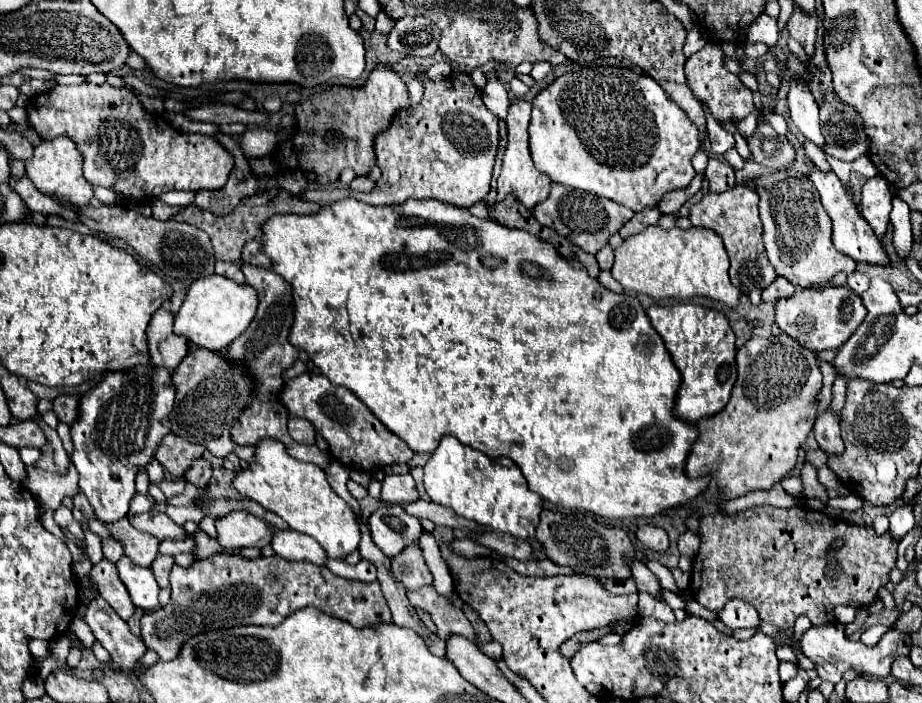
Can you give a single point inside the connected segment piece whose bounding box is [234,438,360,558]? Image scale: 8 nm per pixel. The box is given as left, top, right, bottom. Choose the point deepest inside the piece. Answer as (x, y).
(299, 493)

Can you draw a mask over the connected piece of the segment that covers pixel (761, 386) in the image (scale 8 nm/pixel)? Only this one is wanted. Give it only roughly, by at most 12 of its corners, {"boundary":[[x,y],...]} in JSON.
{"boundary":[[748,340],[722,412],[696,422],[704,496],[768,490],[796,466],[818,354]]}

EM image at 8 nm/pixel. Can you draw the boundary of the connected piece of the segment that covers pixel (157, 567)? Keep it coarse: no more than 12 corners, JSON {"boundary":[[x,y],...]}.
{"boundary":[[158,553],[151,568],[160,588],[168,588],[175,559]]}

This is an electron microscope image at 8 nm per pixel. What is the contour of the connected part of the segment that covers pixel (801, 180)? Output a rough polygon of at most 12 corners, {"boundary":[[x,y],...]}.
{"boundary":[[806,174],[754,178],[778,276],[810,288],[856,262]]}

